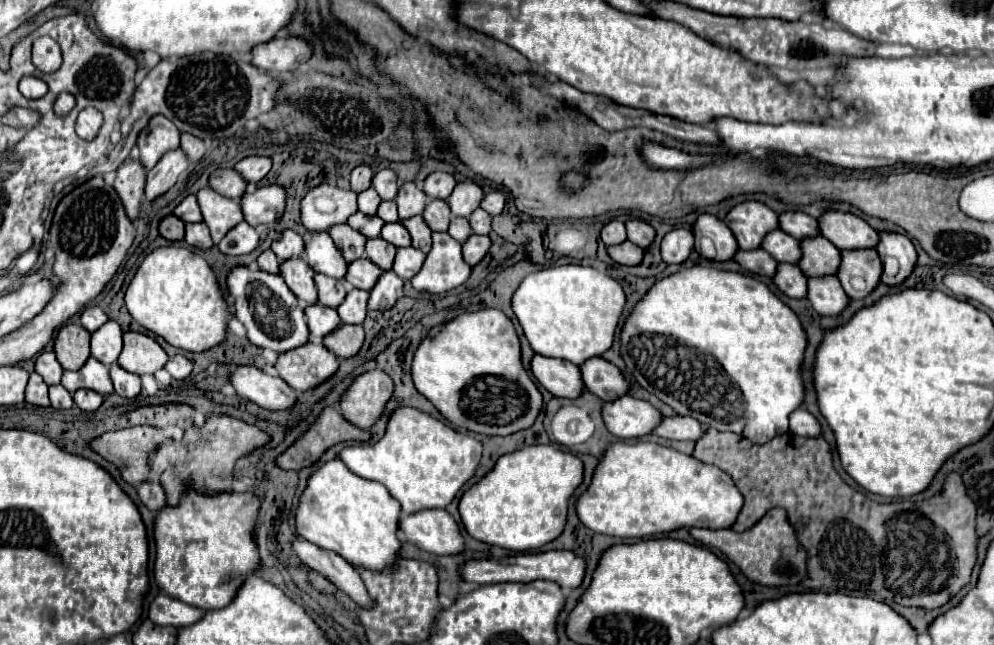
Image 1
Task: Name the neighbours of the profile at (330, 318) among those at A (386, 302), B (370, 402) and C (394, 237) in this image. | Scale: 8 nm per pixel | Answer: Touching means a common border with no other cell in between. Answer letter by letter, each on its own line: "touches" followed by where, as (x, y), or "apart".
A: apart
B: apart
C: apart

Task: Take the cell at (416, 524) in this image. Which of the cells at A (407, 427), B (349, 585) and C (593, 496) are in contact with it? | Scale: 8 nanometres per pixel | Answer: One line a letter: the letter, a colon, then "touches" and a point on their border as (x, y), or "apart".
A: touches (422, 510)
B: apart
C: apart

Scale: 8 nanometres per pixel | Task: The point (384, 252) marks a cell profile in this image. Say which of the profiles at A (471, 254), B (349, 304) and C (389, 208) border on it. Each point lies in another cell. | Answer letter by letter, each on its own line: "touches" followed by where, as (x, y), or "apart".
A: apart
B: apart
C: apart

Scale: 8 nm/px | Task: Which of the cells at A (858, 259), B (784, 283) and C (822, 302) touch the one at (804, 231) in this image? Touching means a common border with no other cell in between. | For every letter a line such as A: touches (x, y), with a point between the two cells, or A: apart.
A: apart
B: apart
C: apart

